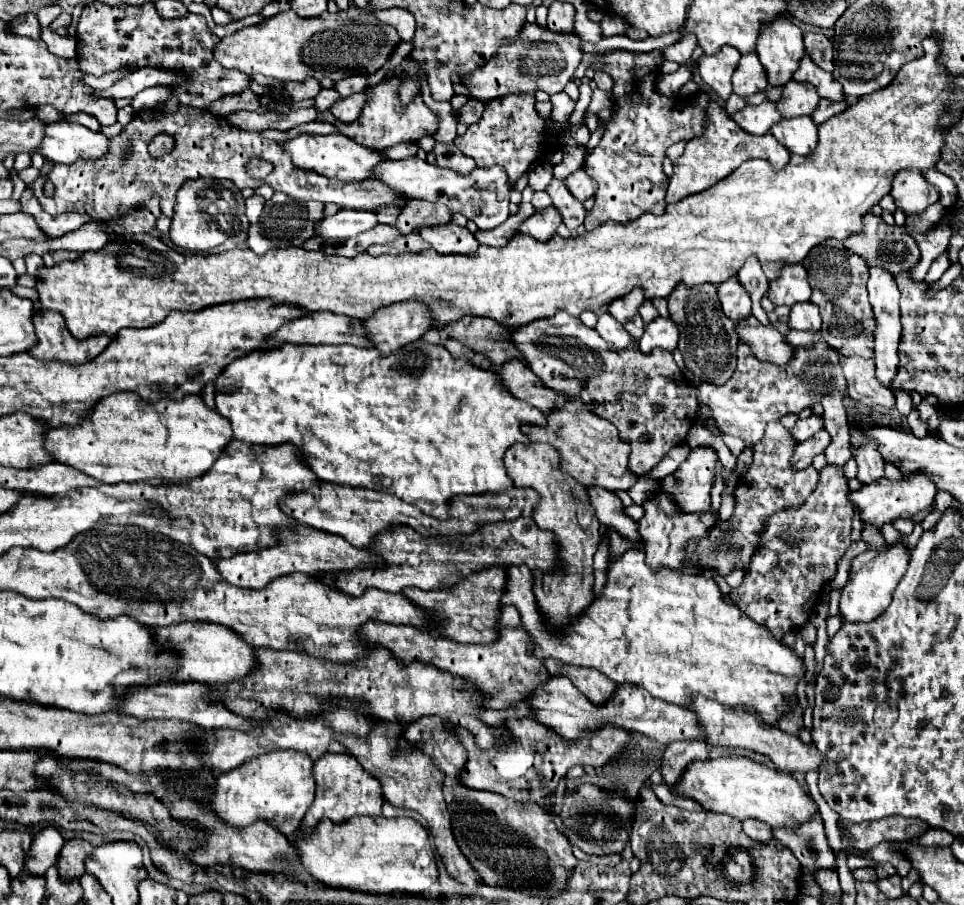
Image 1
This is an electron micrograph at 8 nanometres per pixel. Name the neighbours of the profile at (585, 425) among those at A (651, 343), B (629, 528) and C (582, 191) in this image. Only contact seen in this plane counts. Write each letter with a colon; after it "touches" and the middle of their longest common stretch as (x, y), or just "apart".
A: apart
B: touches (601, 486)
C: apart

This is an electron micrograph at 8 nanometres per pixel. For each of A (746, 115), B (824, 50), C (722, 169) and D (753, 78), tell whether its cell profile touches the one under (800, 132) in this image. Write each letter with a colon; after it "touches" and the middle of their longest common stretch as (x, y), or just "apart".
A: touches (775, 123)
B: apart
C: touches (780, 142)
D: apart

